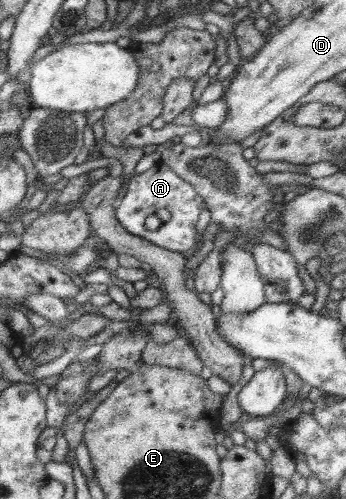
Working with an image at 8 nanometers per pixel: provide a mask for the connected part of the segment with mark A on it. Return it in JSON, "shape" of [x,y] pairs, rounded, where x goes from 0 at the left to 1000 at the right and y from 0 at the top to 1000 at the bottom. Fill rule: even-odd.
{"shape":[[[460,325],[379,357],[370,383],[335,417],[332,437],[387,473],[408,473],[468,497],[526,507],[546,497],[561,497],[566,489],[566,449],[584,415],[592,415],[584,399],[549,367],[526,361],[488,333]],[[462,419],[491,423],[497,437],[468,447],[451,463],[422,459],[422,437]]]}

